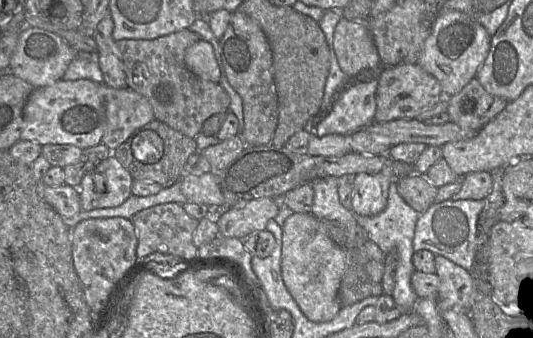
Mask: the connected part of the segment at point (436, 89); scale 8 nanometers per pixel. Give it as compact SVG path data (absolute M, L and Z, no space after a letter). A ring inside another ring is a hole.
M403 63L382 68L376 91L377 108L374 117L376 123L397 119L415 119L445 98L439 81L417 63Z

